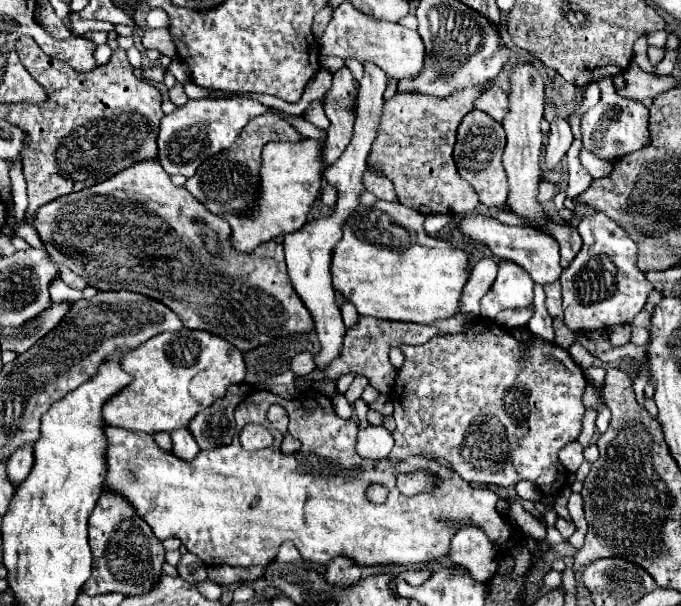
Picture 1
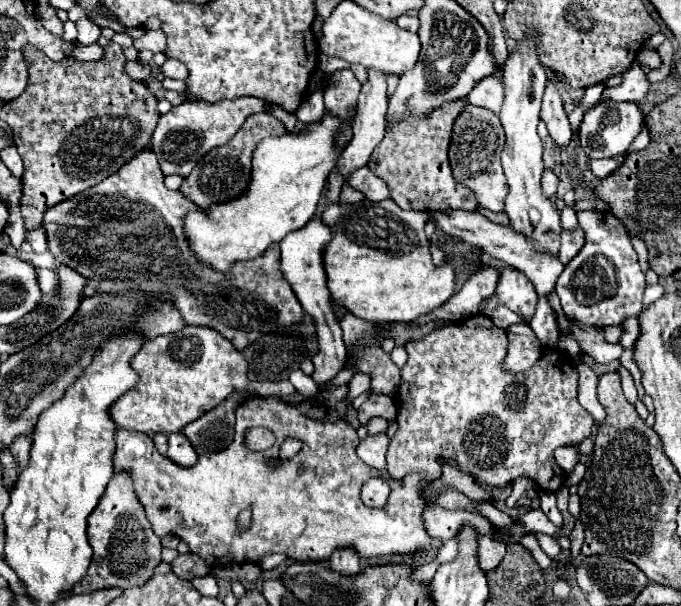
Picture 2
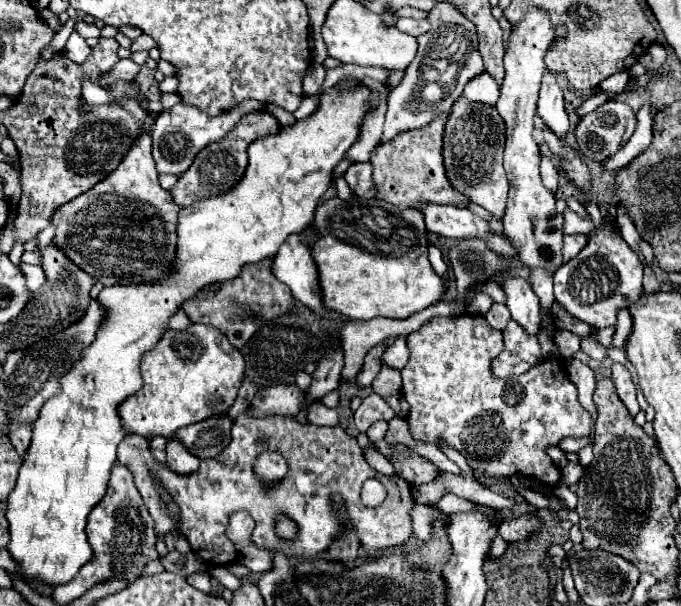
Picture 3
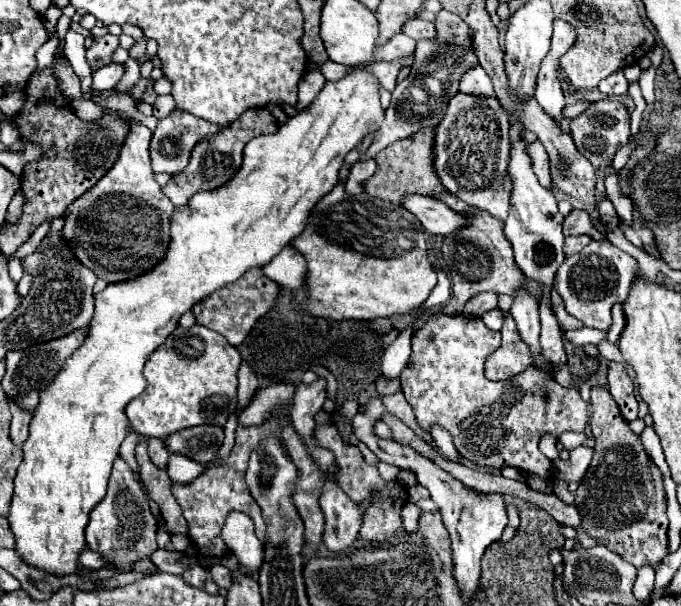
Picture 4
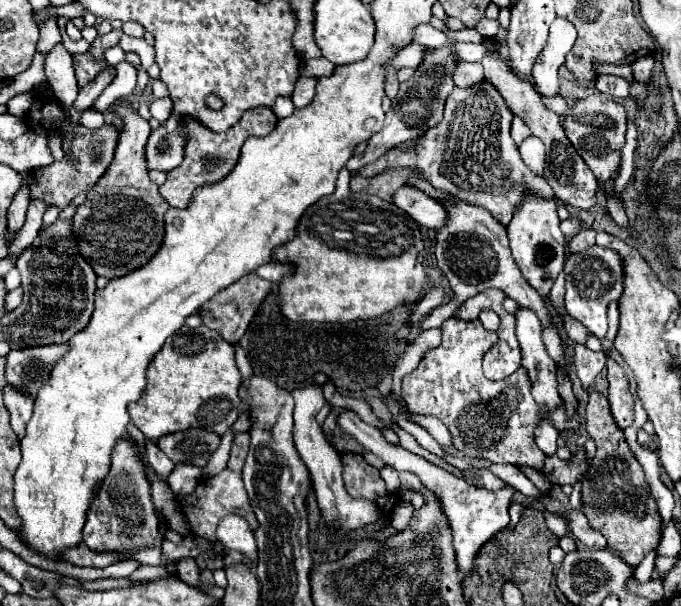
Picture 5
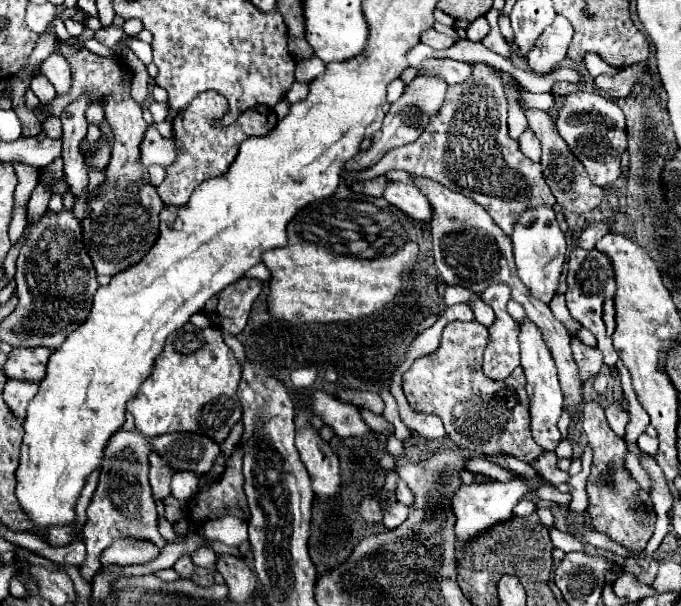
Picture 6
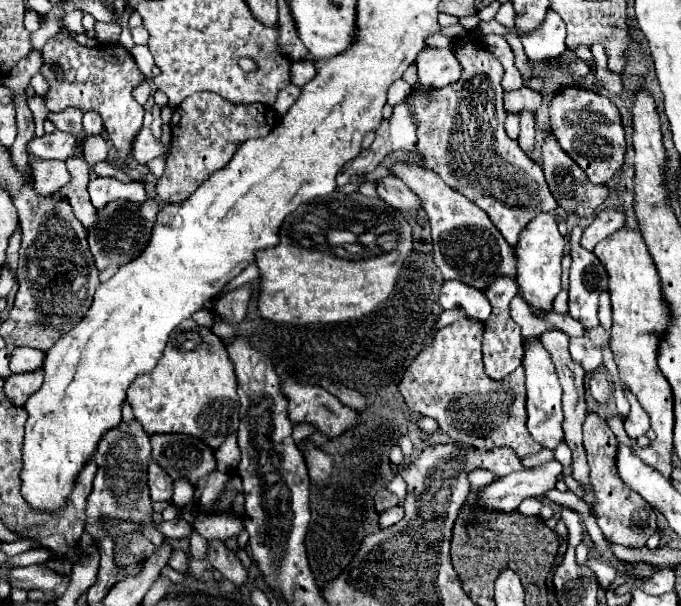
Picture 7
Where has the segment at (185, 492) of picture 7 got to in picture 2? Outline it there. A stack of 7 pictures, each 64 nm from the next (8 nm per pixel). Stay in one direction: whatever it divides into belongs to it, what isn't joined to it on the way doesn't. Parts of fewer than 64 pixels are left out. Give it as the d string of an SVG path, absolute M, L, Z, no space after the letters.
M182 432L168 436L168 452L166 452L166 456L170 460L174 460L176 464L180 464L180 466L192 466L198 460L196 450L192 450L192 444L188 442L188 438Z

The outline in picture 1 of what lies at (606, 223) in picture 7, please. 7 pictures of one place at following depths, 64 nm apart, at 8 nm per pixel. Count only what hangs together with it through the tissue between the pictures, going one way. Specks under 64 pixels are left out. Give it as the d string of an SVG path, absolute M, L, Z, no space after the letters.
M548 220L541 226L541 231L551 234L554 238L558 238L560 242L560 256L562 256L562 268L568 268L568 264L574 260L574 256L578 254L582 240L576 228L572 226L562 226L556 224L552 220Z

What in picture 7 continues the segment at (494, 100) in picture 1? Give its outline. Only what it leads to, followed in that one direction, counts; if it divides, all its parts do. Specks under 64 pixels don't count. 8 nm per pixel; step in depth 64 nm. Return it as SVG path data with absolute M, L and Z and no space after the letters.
M426 46L418 58L418 80L434 88L444 88L454 80L460 80L460 62L450 50L436 50Z

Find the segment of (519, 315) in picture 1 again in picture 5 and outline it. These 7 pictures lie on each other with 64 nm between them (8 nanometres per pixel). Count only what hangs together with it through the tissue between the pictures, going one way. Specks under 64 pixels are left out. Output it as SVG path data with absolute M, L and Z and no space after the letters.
M482 310L482 312L480 312L480 322L484 324L486 330L496 332L496 328L498 328L498 324L500 324L500 318L498 318L496 312L492 312L492 310Z

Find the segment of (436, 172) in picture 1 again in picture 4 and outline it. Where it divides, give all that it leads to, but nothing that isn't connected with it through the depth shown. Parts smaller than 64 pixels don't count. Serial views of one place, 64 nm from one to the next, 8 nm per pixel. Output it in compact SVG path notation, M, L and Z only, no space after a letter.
M434 126L424 128L422 132L416 132L408 138L402 138L382 152L376 154L376 172L366 182L366 192L374 198L388 200L396 206L402 206L404 196L410 194L422 194L430 198L440 198L442 194L448 194L444 184L440 184L440 178L436 176L436 168L432 164L434 160Z

